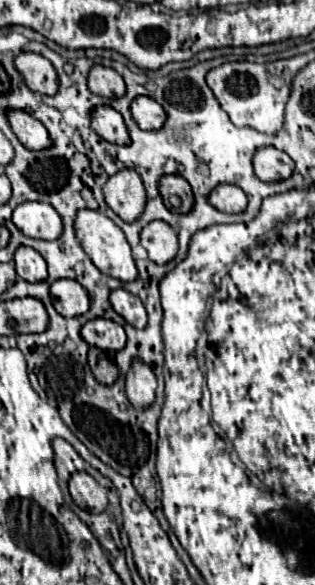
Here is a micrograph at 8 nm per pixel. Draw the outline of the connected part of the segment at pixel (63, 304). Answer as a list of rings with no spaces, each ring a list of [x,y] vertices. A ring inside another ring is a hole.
[[[60,279],[52,283],[50,297],[62,317],[80,317],[90,309],[90,297],[74,279]]]

